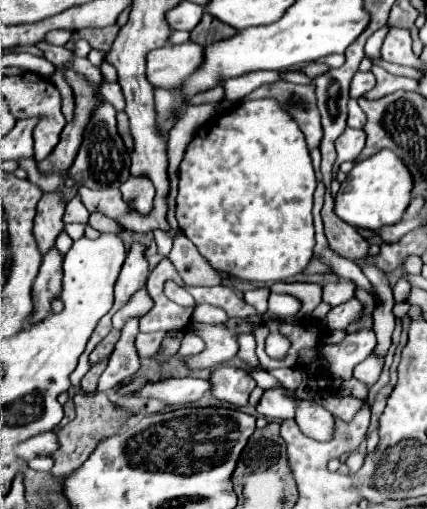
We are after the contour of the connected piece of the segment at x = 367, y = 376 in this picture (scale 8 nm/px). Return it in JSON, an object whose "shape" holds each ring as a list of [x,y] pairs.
{"shape":[[[371,353],[365,361],[361,361],[355,369],[353,369],[353,377],[369,387],[373,387],[373,383],[379,379],[379,373],[383,369],[383,361],[379,361],[377,353]]]}

